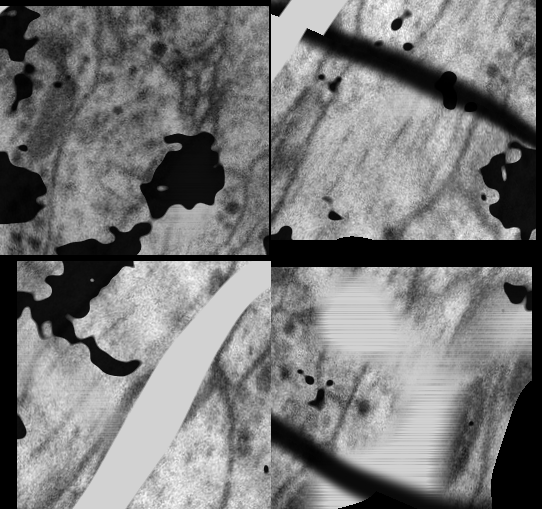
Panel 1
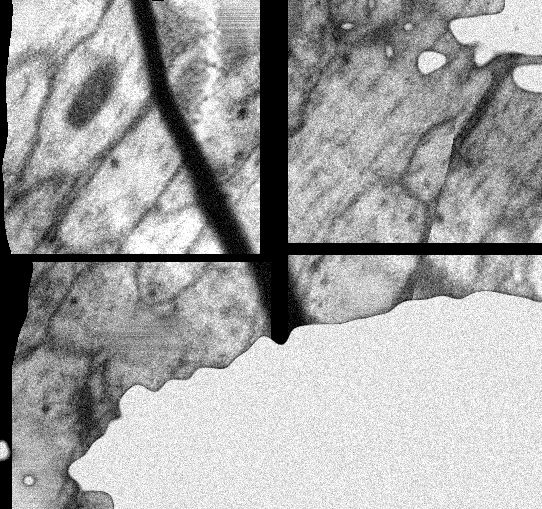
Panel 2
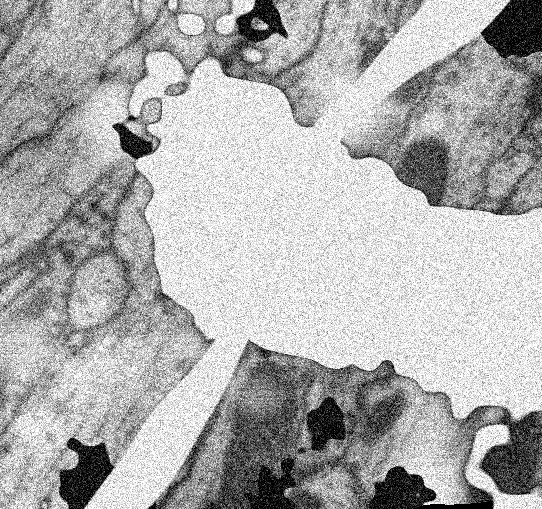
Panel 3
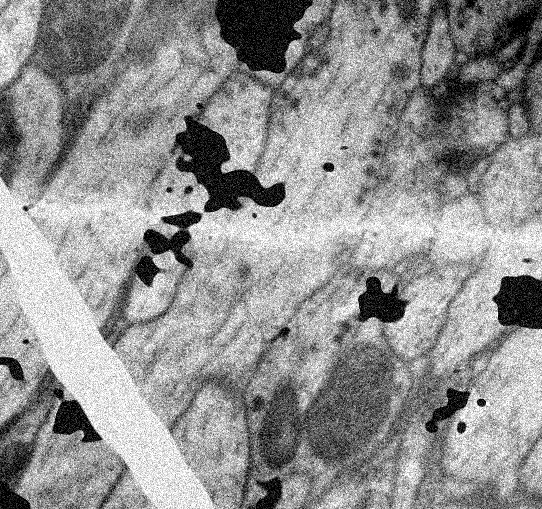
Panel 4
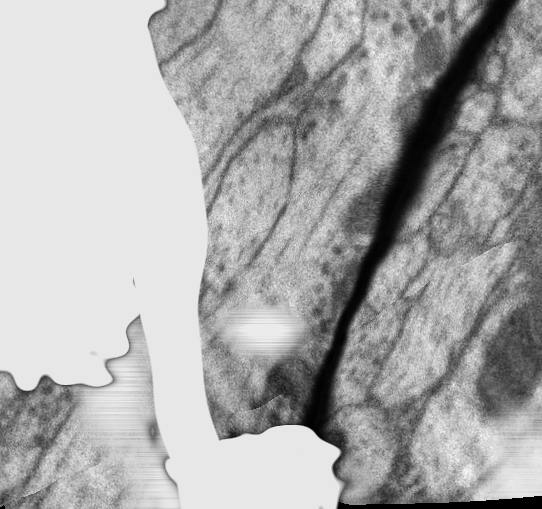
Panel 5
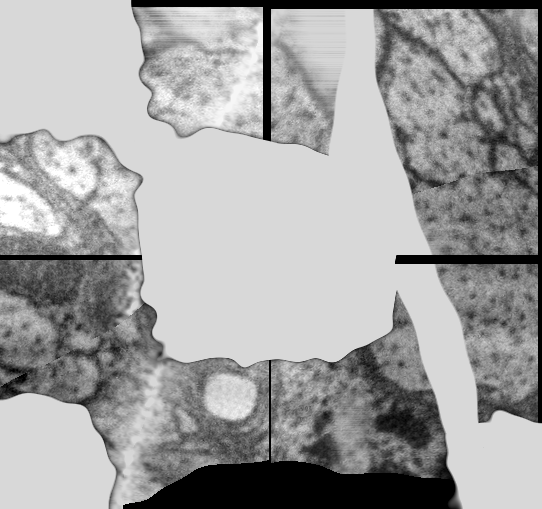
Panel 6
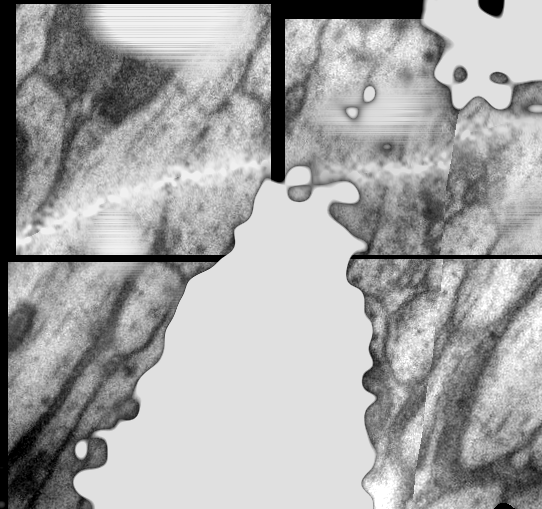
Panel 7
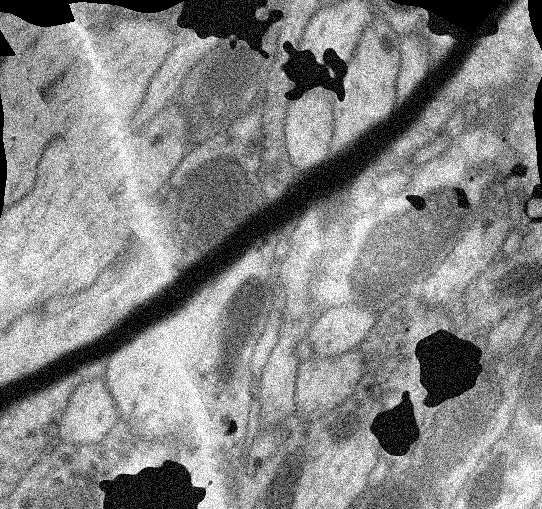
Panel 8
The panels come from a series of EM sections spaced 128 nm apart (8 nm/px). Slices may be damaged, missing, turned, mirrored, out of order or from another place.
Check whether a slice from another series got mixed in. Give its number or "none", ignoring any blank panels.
6

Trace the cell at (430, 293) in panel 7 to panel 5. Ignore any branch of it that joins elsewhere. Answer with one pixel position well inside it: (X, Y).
(389, 275)

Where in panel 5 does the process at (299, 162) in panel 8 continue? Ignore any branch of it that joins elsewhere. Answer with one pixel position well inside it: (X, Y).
(342, 29)

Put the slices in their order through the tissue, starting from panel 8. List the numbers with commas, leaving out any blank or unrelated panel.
8, 3, 5, 1, 2, 4, 7

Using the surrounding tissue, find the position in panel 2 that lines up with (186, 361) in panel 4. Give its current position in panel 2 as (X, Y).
(400, 91)

